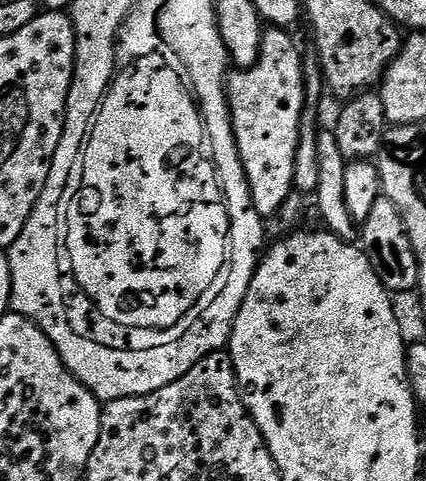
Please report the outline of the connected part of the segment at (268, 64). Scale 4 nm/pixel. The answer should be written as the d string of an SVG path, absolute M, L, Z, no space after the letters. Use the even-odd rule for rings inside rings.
M271 28L263 35L263 48L259 55L259 63L253 68L230 75L227 83L227 99L231 105L231 119L237 136L237 144L241 152L241 160L245 164L245 174L249 180L249 188L261 191L261 213L264 219L278 214L281 204L291 195L294 187L294 166L299 142L299 121L306 104L306 88L304 86L304 55L299 55L295 42L288 31L283 28Z

